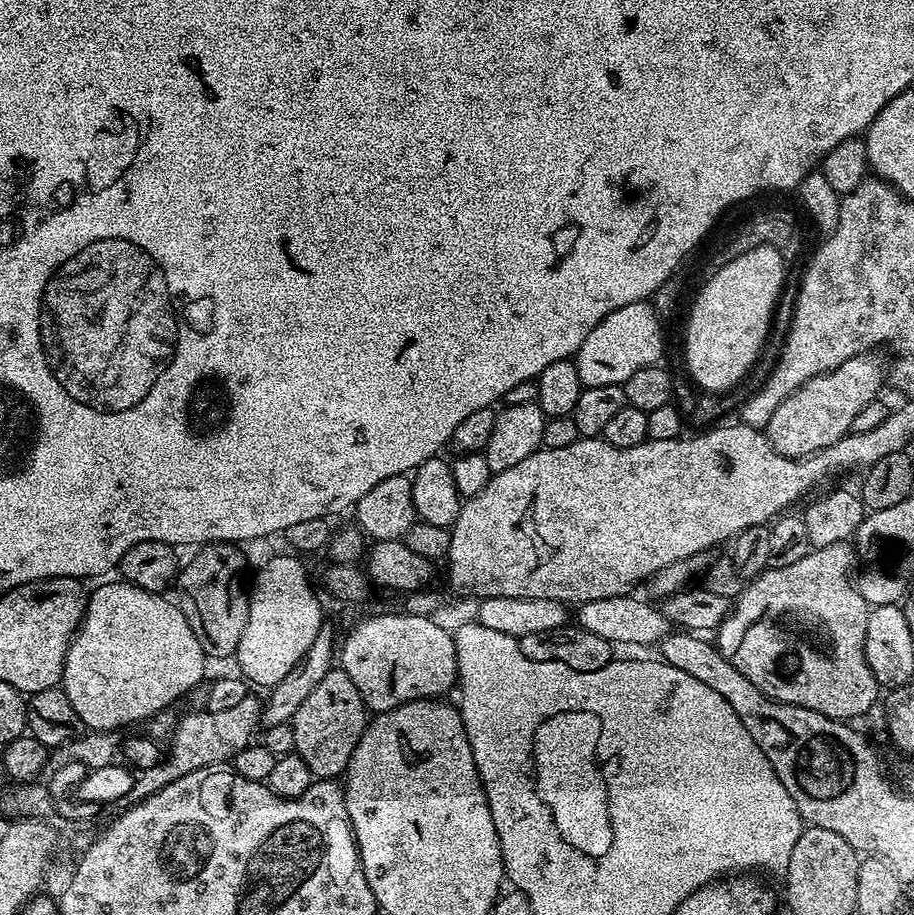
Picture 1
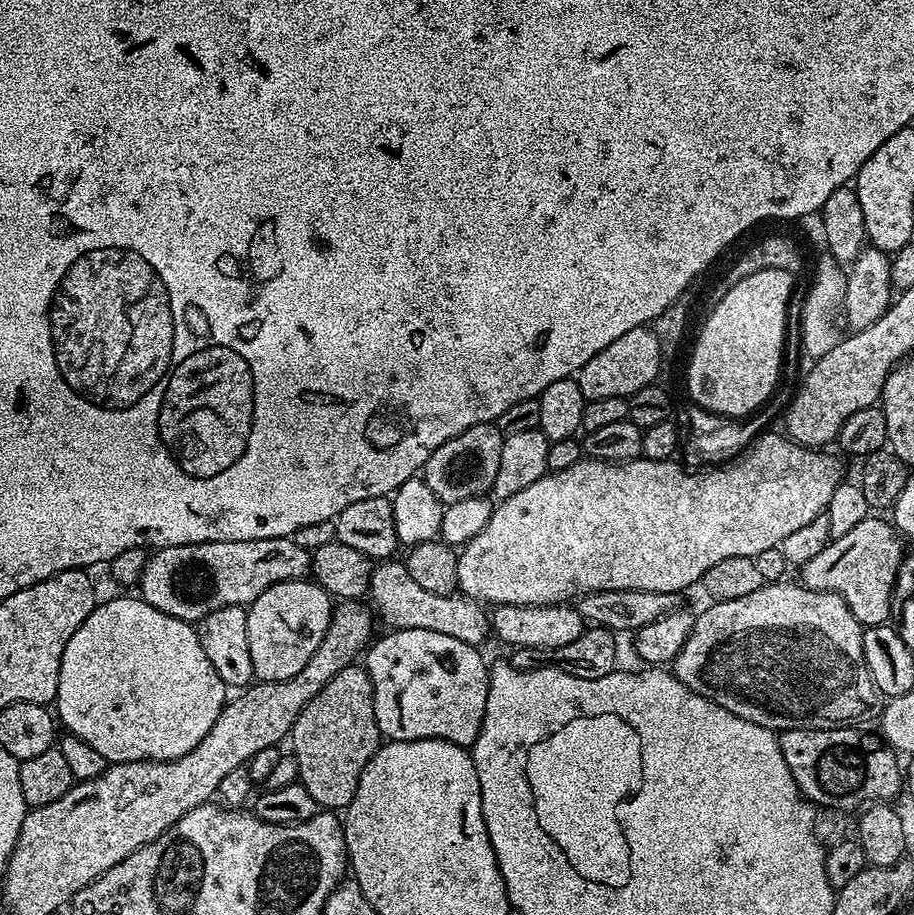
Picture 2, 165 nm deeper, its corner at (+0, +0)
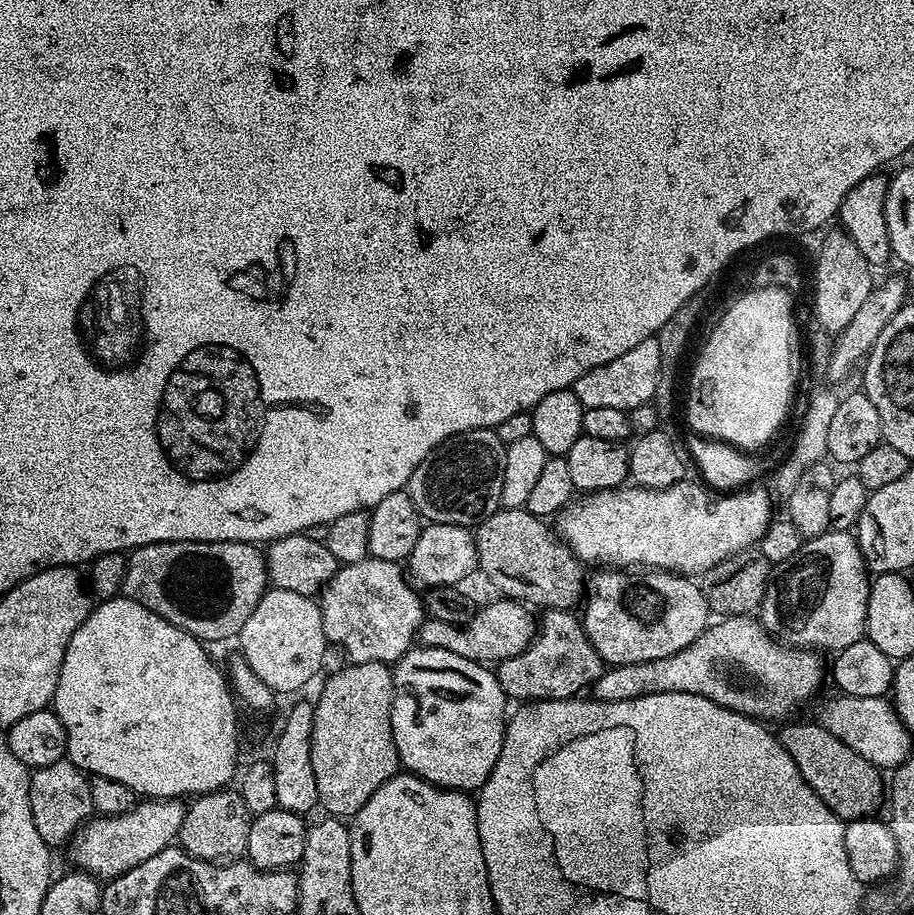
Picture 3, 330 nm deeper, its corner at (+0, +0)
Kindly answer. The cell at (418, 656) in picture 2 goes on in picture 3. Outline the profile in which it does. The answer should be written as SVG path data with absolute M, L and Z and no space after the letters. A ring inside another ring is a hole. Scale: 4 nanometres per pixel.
M423 646L409 648L405 656L391 665L391 670L396 697L390 706L390 726L401 765L413 776L449 792L475 793L490 778L490 770L494 770L494 762L502 754L506 713L510 708L495 671L479 660L462 658L462 654Z

